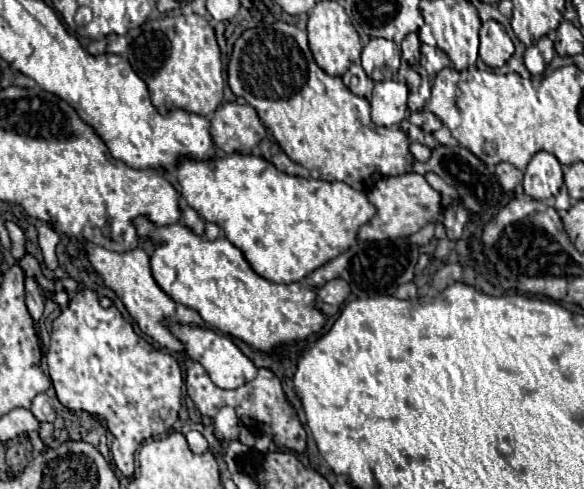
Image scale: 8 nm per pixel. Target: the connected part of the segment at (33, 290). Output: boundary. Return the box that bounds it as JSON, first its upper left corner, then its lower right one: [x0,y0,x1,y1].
[25,277,45,325]

